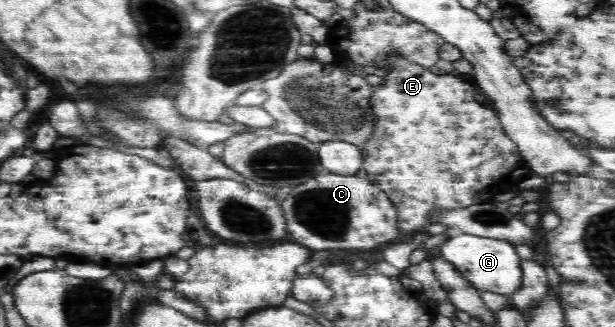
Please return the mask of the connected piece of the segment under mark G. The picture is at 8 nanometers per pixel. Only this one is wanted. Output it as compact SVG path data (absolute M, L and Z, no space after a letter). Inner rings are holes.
M462 234L449 236L441 244L444 259L456 267L456 270L480 292L496 292L510 296L522 284L522 260L516 253L516 246L506 240L484 238Z

